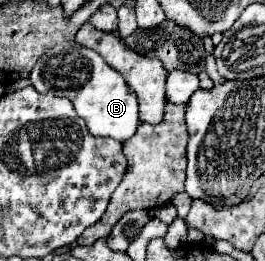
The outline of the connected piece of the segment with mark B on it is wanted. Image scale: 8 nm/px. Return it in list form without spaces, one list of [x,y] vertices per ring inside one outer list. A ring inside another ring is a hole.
[[[61,42],[49,50],[33,68],[29,80],[37,92],[69,98],[77,116],[85,120],[89,132],[95,136],[109,136],[117,142],[127,142],[139,126],[139,106],[135,92],[97,52],[83,48],[77,42]]]

